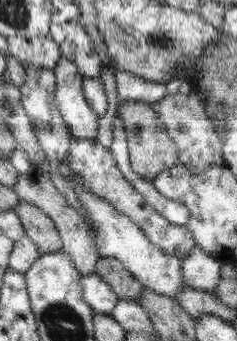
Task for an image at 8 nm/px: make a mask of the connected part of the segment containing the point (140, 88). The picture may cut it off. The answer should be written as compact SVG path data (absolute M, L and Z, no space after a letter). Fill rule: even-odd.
M115 71L119 105L125 101L157 102L167 93L166 83L151 82L129 71Z

